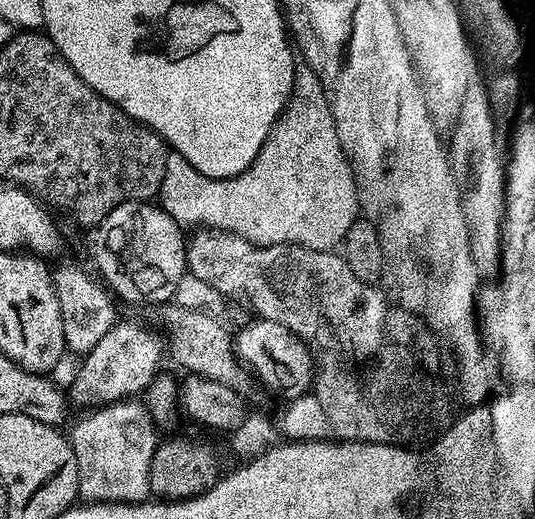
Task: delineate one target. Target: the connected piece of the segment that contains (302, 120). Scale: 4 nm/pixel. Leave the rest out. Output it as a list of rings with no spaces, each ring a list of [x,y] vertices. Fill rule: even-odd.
[[[303,67],[301,71],[293,73],[293,87],[286,106],[270,126],[257,155],[237,174],[214,179],[193,168],[179,152],[167,151],[166,165],[162,167],[162,183],[156,188],[157,199],[160,207],[178,225],[198,224],[194,226],[219,228],[221,232],[231,232],[253,244],[301,244],[317,252],[341,245],[348,226],[360,216],[358,184],[340,146],[336,122],[332,118],[328,98],[320,86],[320,78],[311,68]]]

